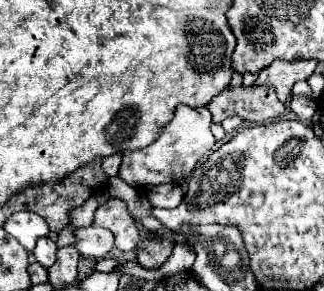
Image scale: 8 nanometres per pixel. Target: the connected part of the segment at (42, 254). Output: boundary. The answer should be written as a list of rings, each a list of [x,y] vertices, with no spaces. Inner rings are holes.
[[[39,238],[37,240],[37,246],[33,250],[37,262],[45,268],[53,266],[55,264],[55,254],[57,254],[57,244],[51,240],[51,238]]]

